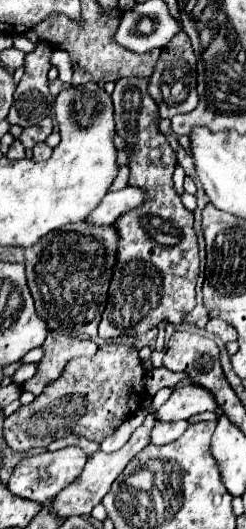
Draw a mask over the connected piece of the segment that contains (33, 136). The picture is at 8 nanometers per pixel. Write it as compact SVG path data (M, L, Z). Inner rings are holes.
M43 118L37 126L25 128L23 134L19 136L19 140L21 140L21 144L23 144L27 150L31 150L37 142L43 142L43 140L51 134L51 130L53 130L53 122L51 122L51 118Z

